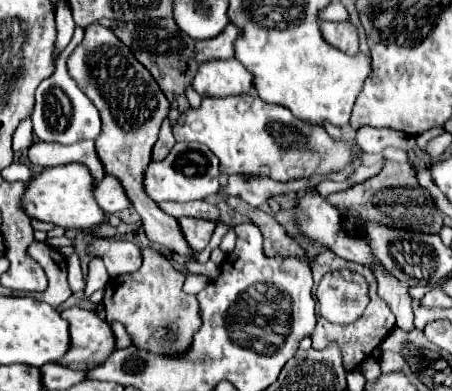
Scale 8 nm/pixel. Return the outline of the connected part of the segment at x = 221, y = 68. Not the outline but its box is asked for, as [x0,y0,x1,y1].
[191,58,253,96]

